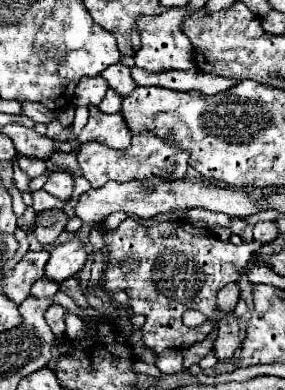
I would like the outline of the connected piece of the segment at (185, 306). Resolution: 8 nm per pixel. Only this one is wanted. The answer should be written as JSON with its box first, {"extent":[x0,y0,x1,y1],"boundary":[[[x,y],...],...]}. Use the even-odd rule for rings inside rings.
{"extent":[103,218,259,354],"boundary":[[[127,218],[115,230],[103,232],[105,246],[109,248],[109,264],[105,268],[103,290],[115,294],[125,290],[129,294],[129,306],[125,312],[143,314],[147,320],[141,328],[143,342],[153,352],[161,354],[167,348],[183,350],[195,342],[203,342],[215,326],[217,292],[239,278],[239,270],[251,258],[253,250],[259,250],[259,242],[243,242],[239,246],[219,240],[211,230],[193,226],[185,220],[167,220],[153,226],[143,226],[133,218]],[[185,310],[199,310],[207,316],[201,326],[189,328],[181,316]]]}

